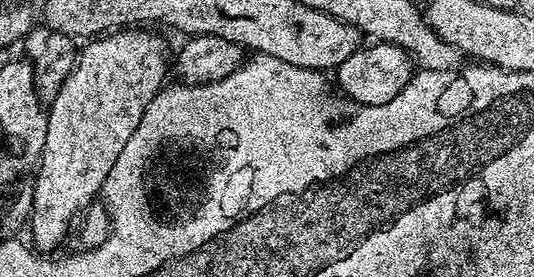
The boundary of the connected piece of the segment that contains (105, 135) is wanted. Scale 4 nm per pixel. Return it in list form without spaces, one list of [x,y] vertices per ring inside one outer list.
[[[118,29],[89,40],[83,46],[86,48],[77,52],[74,68],[68,73],[64,85],[60,85],[60,93],[56,93],[48,105],[44,149],[42,158],[36,164],[38,176],[32,186],[28,216],[29,242],[35,252],[54,251],[65,241],[70,231],[70,222],[82,210],[85,212],[91,206],[89,203],[101,192],[108,173],[112,173],[112,165],[116,165],[116,157],[120,157],[124,145],[128,145],[128,137],[136,133],[140,117],[144,117],[148,105],[163,88],[166,47],[160,36],[144,30],[148,29]]]

